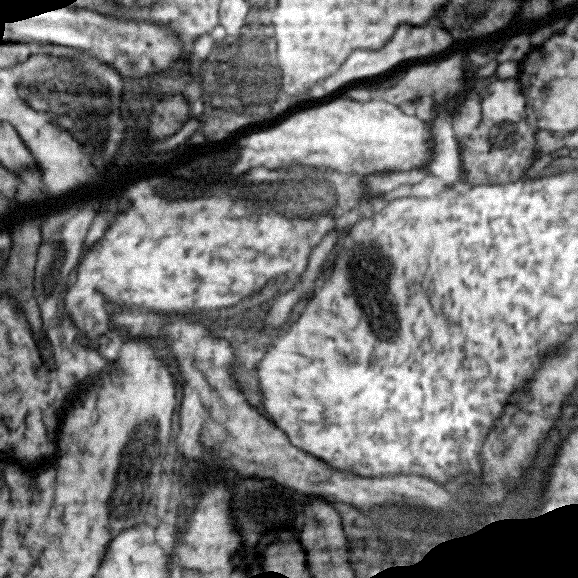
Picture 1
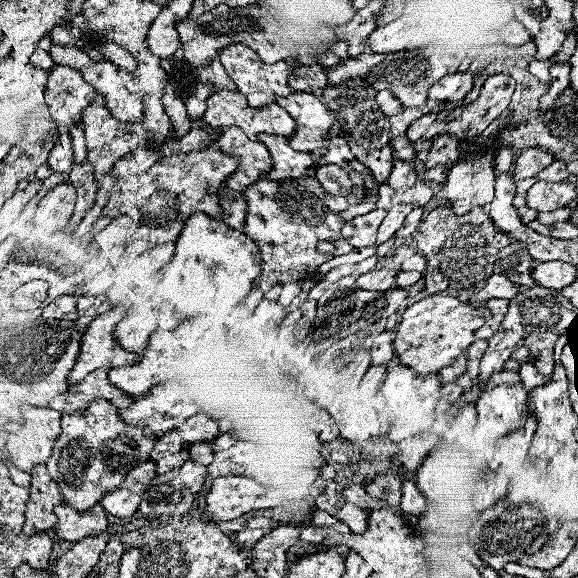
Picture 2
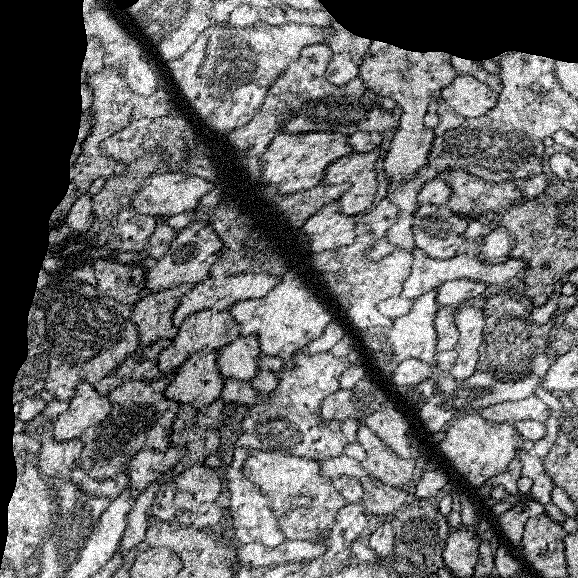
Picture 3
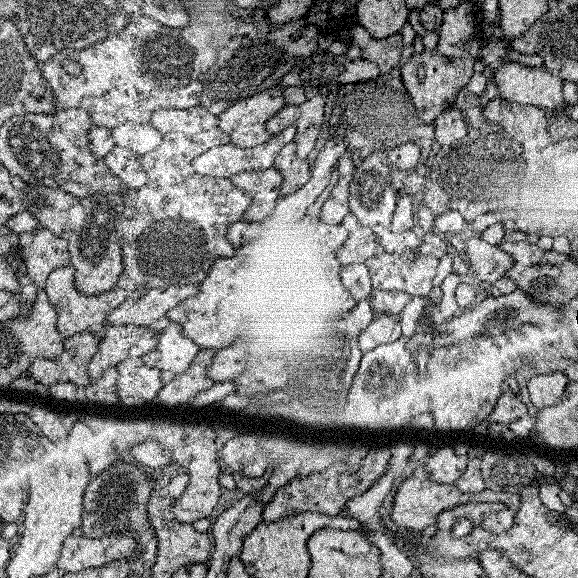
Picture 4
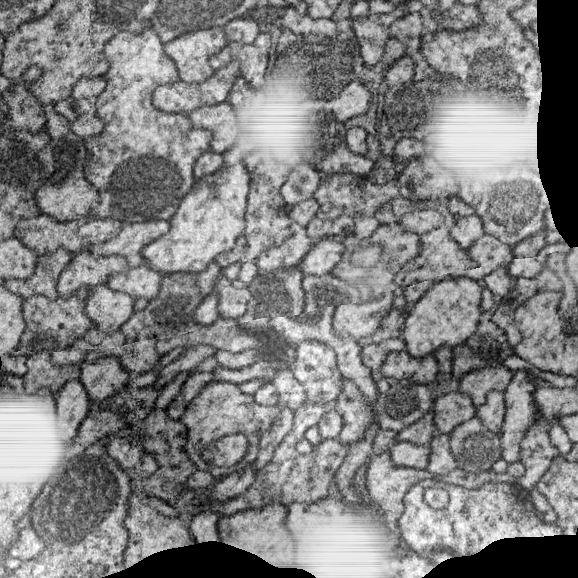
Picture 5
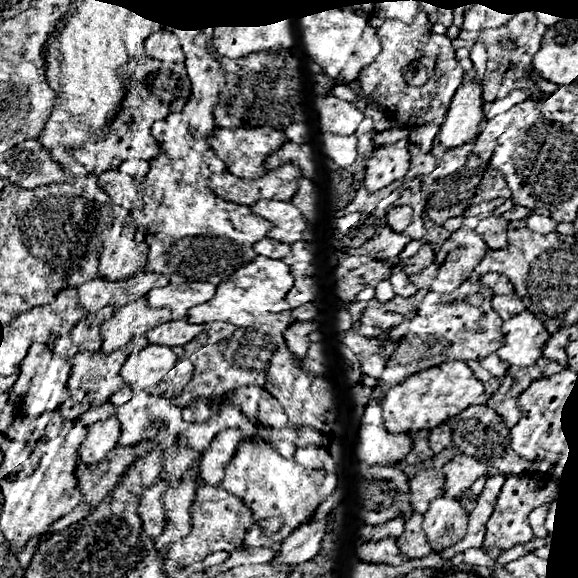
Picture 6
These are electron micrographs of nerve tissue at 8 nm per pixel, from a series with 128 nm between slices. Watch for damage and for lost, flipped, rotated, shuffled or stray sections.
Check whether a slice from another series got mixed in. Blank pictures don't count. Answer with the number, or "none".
1

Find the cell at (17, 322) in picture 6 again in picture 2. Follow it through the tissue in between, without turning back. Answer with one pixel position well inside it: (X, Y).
(29, 361)

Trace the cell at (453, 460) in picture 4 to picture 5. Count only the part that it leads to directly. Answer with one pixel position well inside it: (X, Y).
(404, 455)

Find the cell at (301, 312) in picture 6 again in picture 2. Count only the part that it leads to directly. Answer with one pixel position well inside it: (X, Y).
(232, 458)

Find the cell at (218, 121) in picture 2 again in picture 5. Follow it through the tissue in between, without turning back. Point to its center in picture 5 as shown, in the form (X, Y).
(176, 97)

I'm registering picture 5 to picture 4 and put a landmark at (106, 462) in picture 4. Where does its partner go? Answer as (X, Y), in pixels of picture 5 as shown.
(75, 456)

